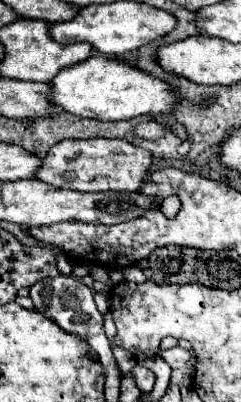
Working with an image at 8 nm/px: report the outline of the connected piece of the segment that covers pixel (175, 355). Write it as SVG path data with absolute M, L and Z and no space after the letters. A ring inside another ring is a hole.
M175 346L171 350L163 350L161 358L175 370L175 368L183 368L183 366L195 366L197 356L193 350L185 350L181 346Z

